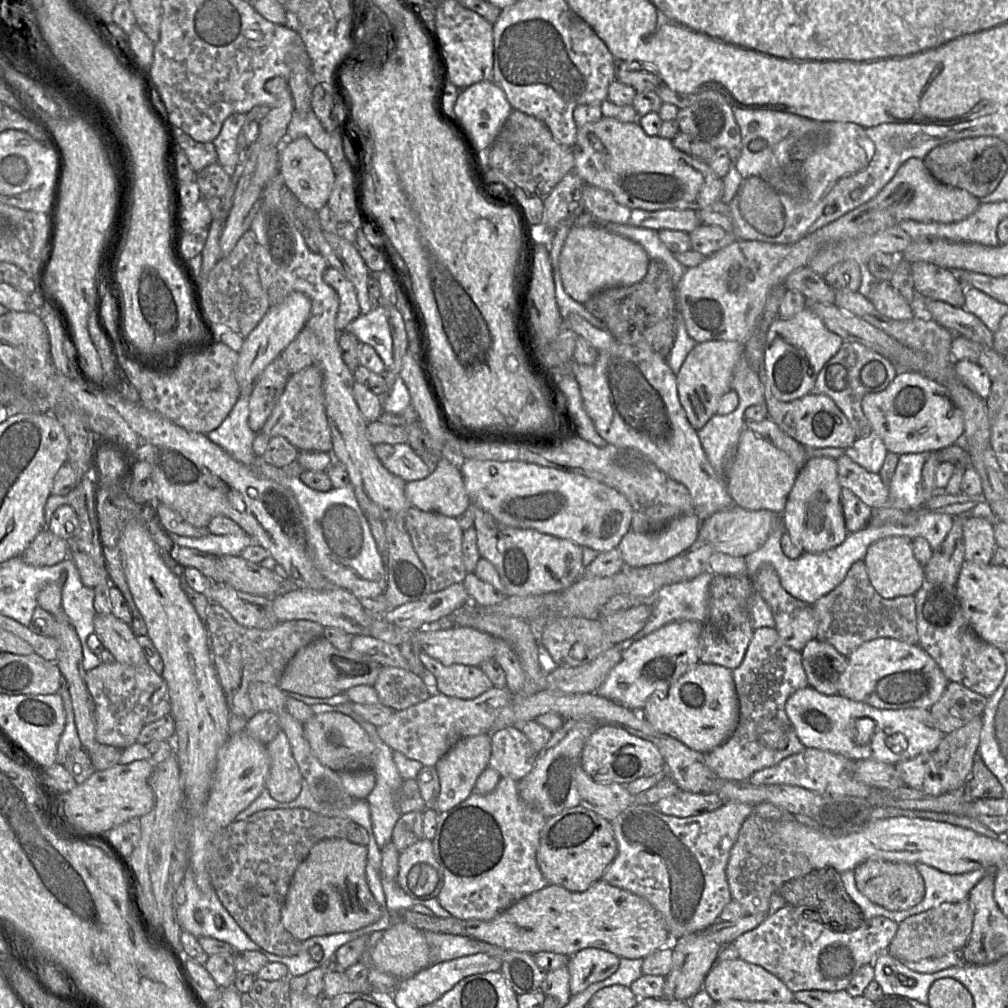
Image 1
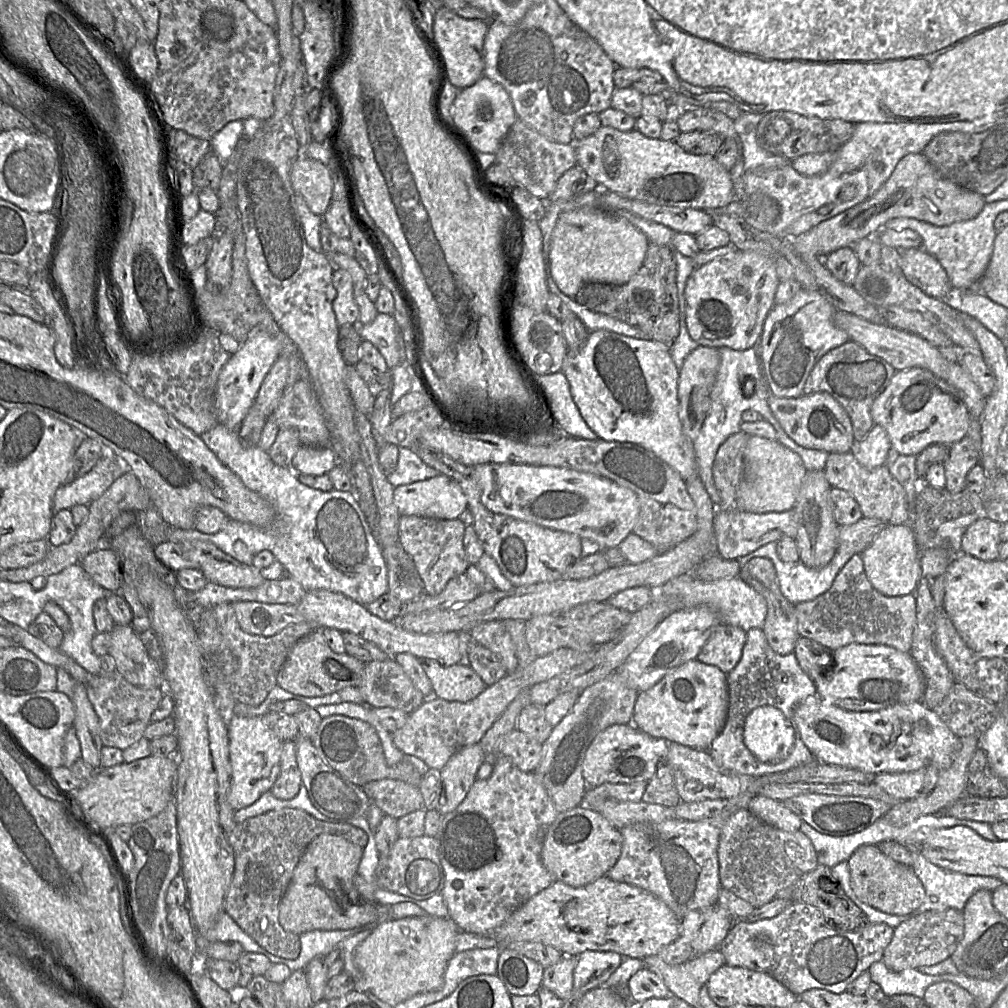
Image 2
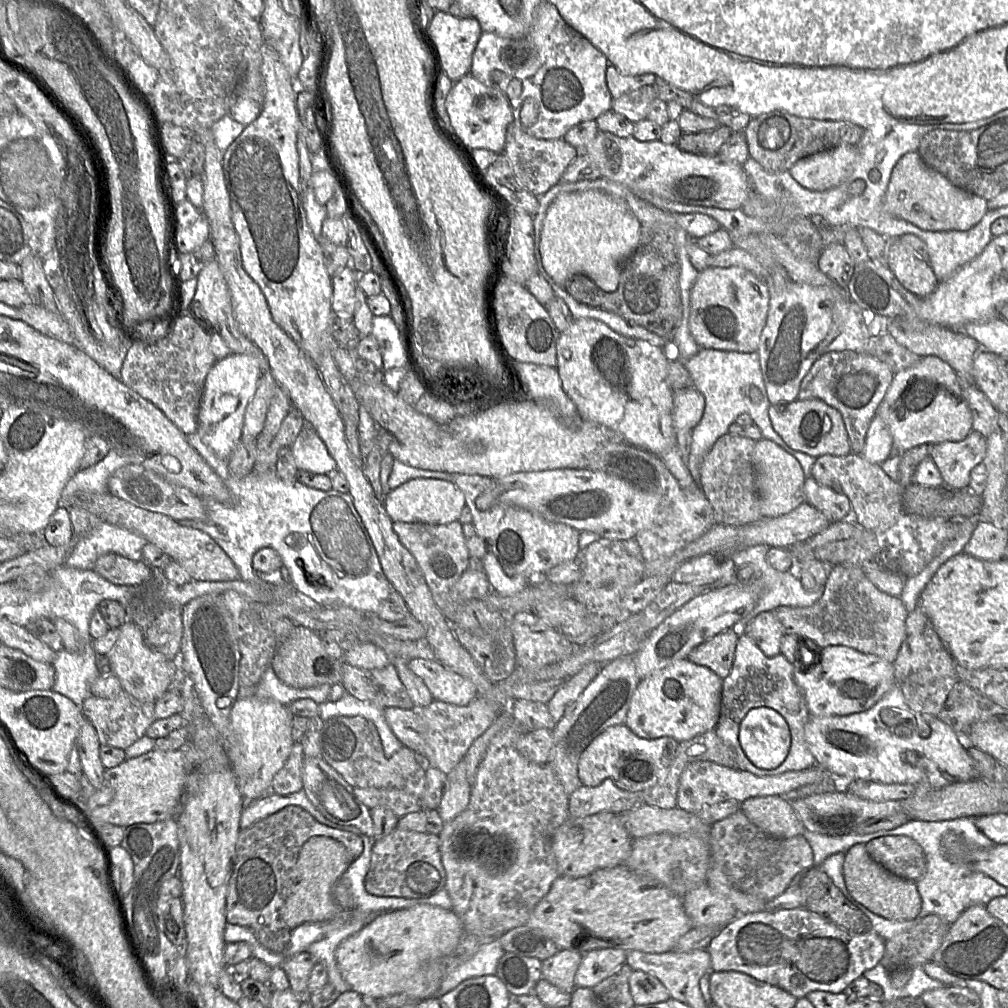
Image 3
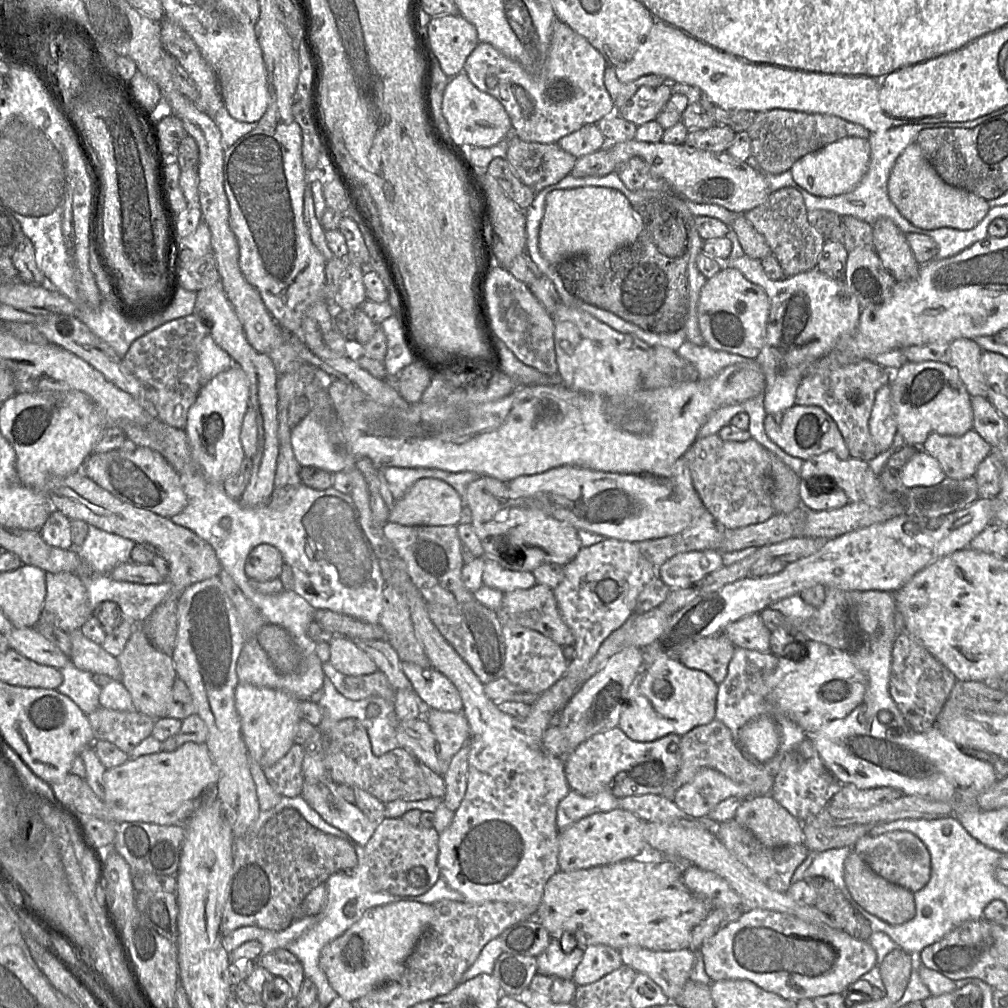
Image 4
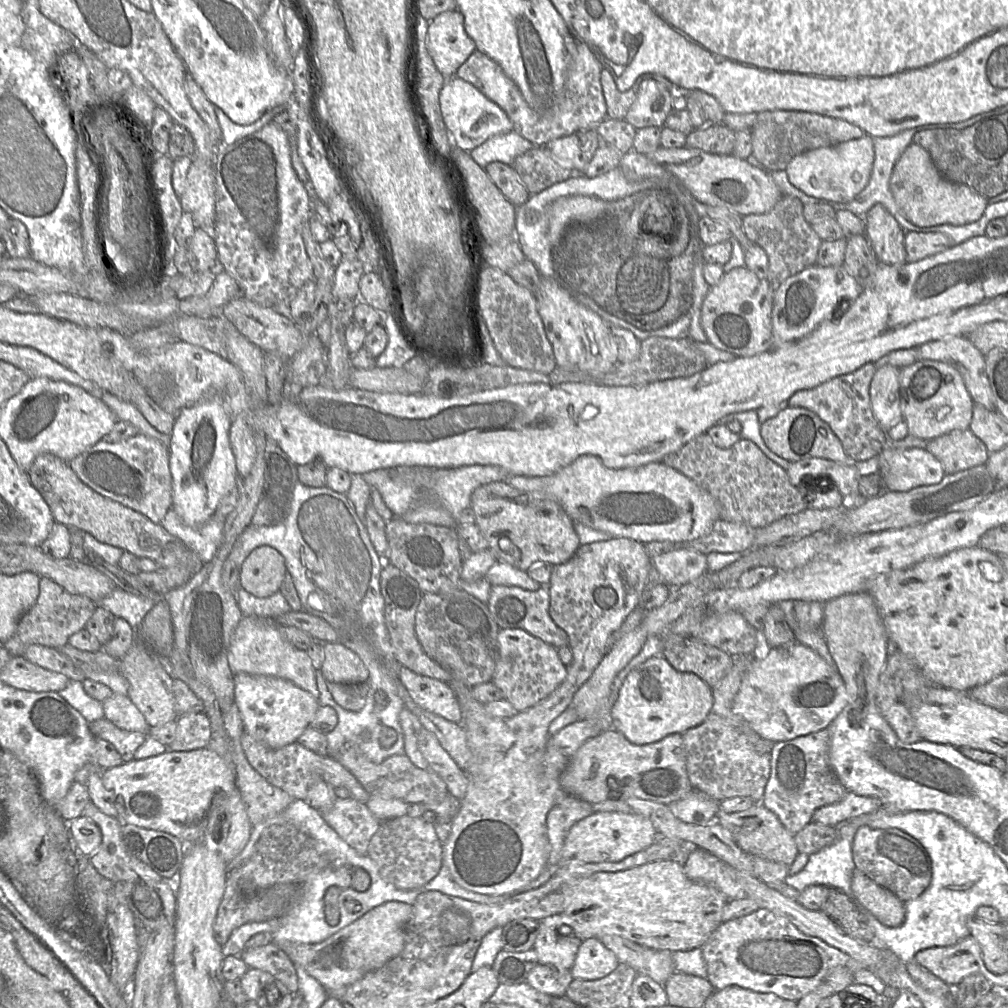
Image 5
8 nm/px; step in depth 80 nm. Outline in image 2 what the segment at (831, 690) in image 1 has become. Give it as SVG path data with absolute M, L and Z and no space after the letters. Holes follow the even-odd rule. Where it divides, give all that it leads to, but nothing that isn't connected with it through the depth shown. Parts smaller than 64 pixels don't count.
M805 637L797 640L793 653L801 669L813 682L827 673L833 665L833 651Z

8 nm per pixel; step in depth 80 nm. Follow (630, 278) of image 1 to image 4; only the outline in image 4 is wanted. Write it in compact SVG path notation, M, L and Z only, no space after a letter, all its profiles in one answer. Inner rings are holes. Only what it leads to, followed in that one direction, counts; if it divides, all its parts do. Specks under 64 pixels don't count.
M598 186L560 189L546 196L539 249L555 266L570 257L584 256L595 268L603 268L616 250L635 242L641 232L639 211L620 191Z

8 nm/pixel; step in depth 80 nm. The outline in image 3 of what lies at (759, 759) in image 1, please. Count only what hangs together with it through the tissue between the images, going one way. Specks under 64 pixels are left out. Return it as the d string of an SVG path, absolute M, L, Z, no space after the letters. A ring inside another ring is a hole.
M741 634L736 645L735 656L730 674L723 679L721 692L720 716L716 734L735 755L737 768L757 776L773 776L788 771L812 767L816 760L809 750L805 737L805 724L810 718L808 706L802 689L793 677L794 665L783 655L768 657L757 646L755 641ZM768 707L783 716L791 733L791 746L786 759L776 768L762 769L755 766L746 756L739 741L740 723L752 709Z

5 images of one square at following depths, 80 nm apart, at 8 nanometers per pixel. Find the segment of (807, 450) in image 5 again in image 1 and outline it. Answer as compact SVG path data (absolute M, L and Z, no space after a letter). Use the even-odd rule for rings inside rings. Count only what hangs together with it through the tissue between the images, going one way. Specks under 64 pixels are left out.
M764 366L759 371L764 402L771 419L786 435L810 448L840 448L846 451L856 440L855 432L844 413L826 395L808 394L792 402L777 400L771 393Z

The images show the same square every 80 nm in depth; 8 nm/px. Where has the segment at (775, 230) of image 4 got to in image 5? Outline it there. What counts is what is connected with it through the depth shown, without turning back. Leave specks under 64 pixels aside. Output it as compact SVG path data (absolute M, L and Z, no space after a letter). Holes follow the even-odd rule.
M785 195L768 212L742 217L746 236L762 247L768 256L768 280L775 286L788 277L815 265L822 239L803 216L803 203L797 197Z

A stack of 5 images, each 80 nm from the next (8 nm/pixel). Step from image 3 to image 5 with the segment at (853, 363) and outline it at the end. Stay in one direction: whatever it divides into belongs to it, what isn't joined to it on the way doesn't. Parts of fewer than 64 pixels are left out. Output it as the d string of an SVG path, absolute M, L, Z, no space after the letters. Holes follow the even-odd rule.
M866 363L857 370L836 376L816 387L799 390L786 402L789 407L805 408L826 422L839 438L847 456L856 462L877 457L891 442L875 419L869 395L871 380L878 363Z

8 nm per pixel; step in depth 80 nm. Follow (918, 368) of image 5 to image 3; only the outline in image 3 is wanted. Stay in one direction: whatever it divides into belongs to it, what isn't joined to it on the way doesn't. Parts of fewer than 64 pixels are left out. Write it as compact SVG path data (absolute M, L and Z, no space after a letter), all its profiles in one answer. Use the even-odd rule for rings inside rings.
M935 356L922 357L913 366L894 373L876 415L886 423L894 445L902 451L944 441L961 441L973 431L972 414L963 398L962 382L947 362Z

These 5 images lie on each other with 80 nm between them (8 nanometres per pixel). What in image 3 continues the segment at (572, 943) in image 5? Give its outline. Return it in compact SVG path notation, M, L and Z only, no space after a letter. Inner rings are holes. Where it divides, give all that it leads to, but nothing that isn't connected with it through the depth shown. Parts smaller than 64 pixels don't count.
M559 949L555 955L542 961L542 978L557 988L572 993L575 988L575 974L583 954Z

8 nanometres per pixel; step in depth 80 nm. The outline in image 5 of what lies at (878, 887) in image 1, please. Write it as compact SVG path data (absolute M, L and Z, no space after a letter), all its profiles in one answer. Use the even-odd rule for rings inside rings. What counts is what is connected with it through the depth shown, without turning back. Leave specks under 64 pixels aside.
M857 869L853 871L851 890L856 904L865 908L883 925L898 927L904 922L904 902Z

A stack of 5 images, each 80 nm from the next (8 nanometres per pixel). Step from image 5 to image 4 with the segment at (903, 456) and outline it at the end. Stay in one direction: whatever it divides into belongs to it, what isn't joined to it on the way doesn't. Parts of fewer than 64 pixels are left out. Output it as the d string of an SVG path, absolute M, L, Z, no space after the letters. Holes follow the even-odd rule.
M918 448L900 471L901 484L905 488L934 486L945 477L939 462L922 448Z

